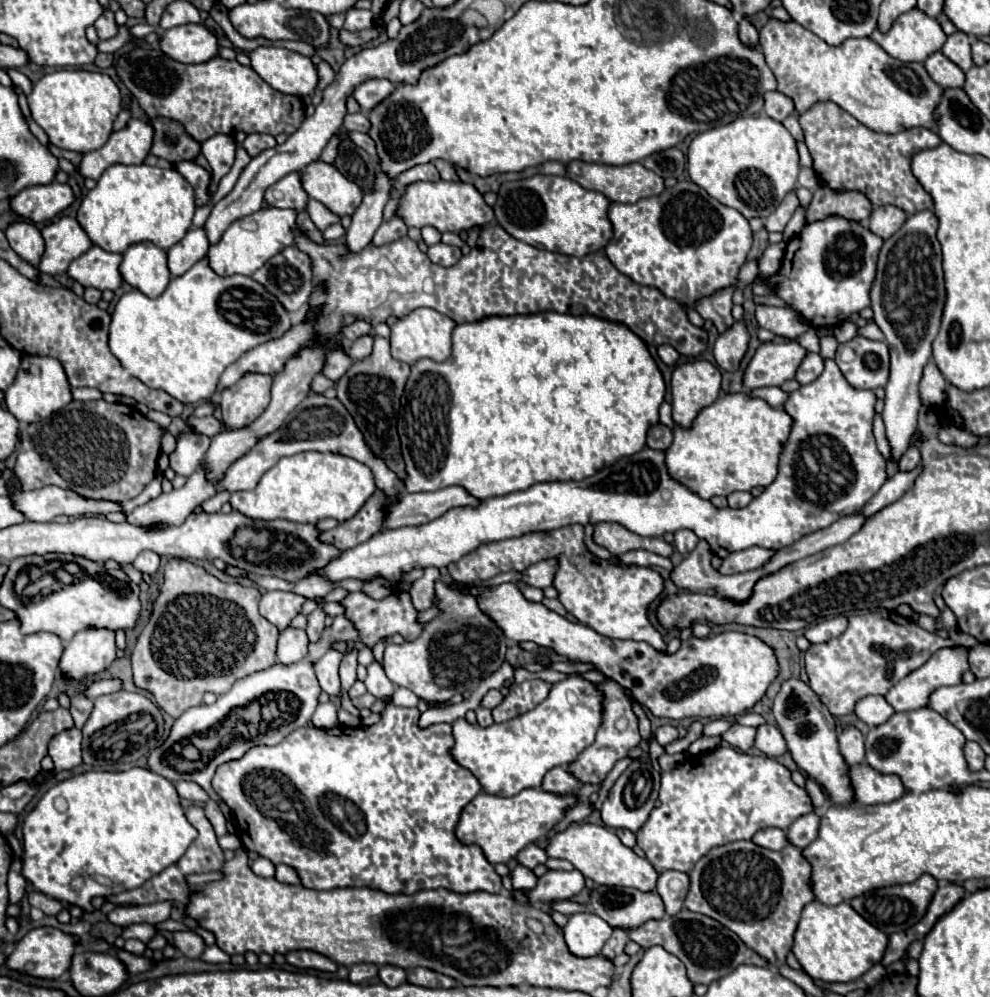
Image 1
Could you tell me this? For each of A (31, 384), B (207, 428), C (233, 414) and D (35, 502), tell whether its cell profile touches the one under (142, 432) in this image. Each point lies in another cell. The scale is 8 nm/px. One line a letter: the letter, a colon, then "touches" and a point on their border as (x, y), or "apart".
A: touches (47, 416)
B: apart
C: apart
D: touches (71, 490)

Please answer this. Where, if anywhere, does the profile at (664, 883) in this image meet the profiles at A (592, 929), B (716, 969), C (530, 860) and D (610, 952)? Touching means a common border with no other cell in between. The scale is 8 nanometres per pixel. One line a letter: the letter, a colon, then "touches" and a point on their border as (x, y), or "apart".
A: apart
B: touches (675, 912)
C: apart
D: apart

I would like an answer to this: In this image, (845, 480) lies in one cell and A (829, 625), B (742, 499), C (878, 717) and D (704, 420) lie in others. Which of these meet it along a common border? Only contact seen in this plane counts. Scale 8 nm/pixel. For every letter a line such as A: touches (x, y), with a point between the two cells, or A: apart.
A: apart
B: touches (741, 506)
C: apart
D: touches (782, 446)

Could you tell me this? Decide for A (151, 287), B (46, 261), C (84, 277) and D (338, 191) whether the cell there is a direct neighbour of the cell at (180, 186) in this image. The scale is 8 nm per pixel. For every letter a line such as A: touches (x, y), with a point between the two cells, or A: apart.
A: touches (146, 240)
B: touches (83, 230)
C: touches (106, 250)
D: apart

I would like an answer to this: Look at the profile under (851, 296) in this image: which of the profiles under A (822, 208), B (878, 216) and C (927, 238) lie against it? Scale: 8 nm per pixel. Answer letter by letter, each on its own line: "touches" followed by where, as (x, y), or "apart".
A: touches (837, 215)
B: touches (874, 232)
C: touches (875, 272)

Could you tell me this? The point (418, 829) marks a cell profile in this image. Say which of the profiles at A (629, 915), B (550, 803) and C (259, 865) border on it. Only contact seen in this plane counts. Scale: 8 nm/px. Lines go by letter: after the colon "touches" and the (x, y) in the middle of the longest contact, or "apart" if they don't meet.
A: apart
B: touches (470, 844)
C: touches (269, 859)

